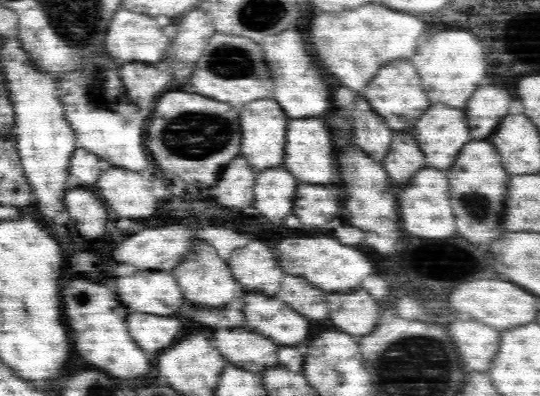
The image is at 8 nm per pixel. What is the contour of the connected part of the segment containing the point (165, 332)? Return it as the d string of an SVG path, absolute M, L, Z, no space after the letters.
M139 312L127 318L127 329L133 341L147 352L167 348L183 334L183 324L177 318L151 316Z

